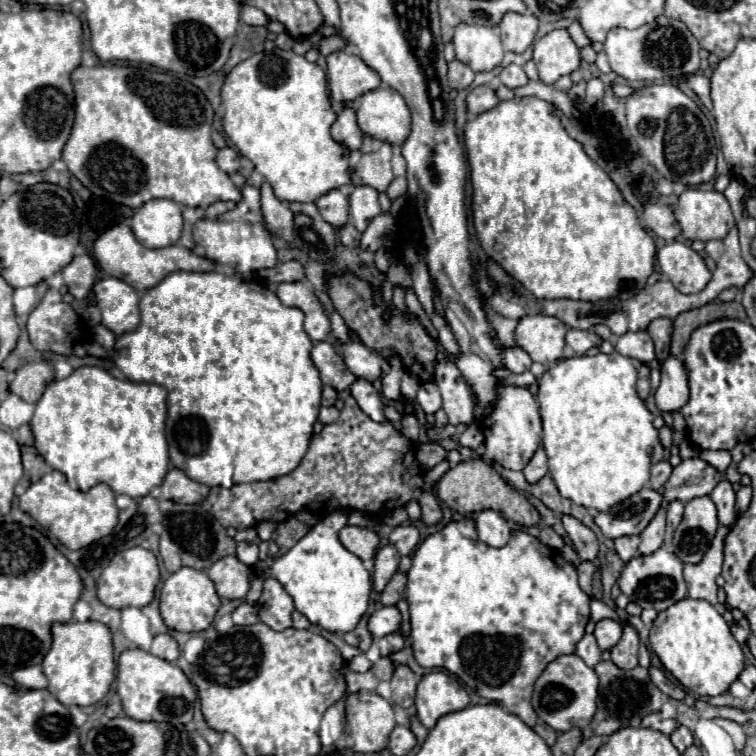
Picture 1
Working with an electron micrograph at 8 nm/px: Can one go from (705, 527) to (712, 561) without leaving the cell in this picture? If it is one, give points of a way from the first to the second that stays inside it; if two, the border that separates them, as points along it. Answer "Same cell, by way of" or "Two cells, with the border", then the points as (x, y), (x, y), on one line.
Two cells, with the border (685, 565), (699, 564), (702, 561), (704, 554), (710, 549), (710, 546), (714, 541), (719, 525)

